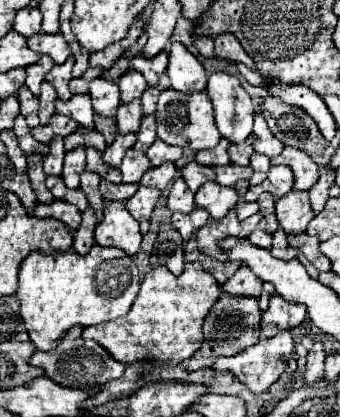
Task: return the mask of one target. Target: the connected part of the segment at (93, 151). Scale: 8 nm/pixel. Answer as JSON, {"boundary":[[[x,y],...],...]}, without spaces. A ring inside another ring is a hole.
{"boundary":[[[88,147],[86,151],[88,151],[88,167],[86,169],[96,171],[96,173],[100,173],[104,177],[106,171],[108,171],[108,165],[102,161],[102,153],[96,147]]]}

